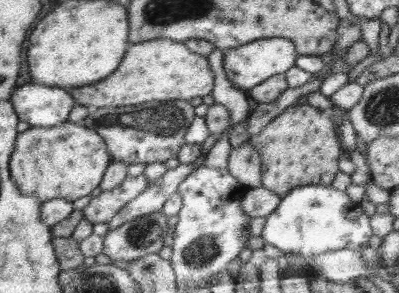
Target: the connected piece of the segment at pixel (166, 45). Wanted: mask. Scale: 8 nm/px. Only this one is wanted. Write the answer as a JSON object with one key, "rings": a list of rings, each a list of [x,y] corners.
{"rings":[[[155,39],[149,42],[133,44],[129,49],[130,55],[126,55],[126,63],[110,75],[110,79],[104,79],[102,83],[74,89],[74,97],[80,105],[96,105],[96,109],[103,107],[140,106],[148,102],[169,102],[170,100],[190,101],[194,97],[206,97],[214,93],[217,86],[217,75],[214,73],[212,63],[206,55],[192,51],[185,42],[177,42],[173,39]]]}

